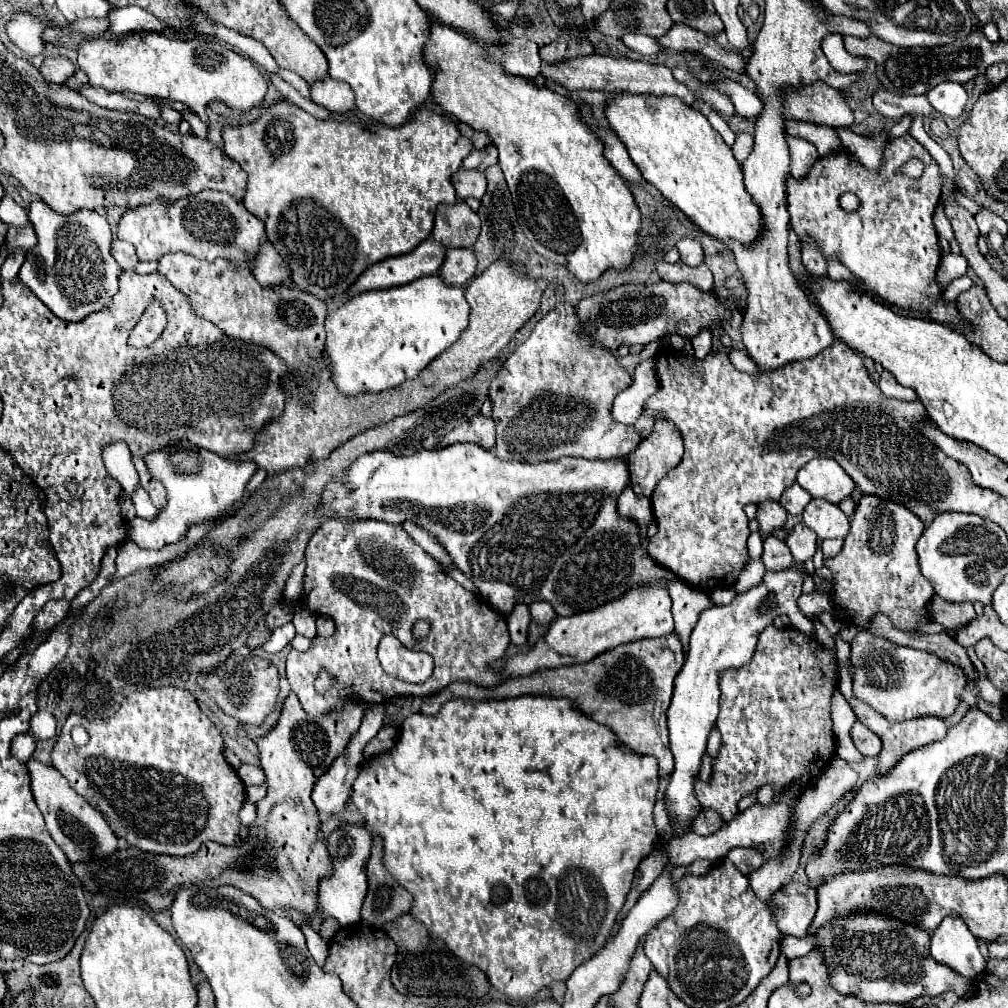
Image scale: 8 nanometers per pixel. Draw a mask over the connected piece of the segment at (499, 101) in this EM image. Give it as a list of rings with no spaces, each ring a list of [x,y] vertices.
[[[432,22],[426,60],[436,68],[432,82],[434,104],[470,128],[488,134],[496,144],[518,222],[538,254],[566,266],[580,282],[588,284],[596,282],[610,268],[618,272],[628,270],[636,252],[640,210],[626,180],[602,156],[602,142],[578,120],[572,100],[550,88],[536,88],[528,78],[504,72],[502,66],[486,62],[482,54],[484,48],[478,42],[464,38],[464,34],[450,26]]]

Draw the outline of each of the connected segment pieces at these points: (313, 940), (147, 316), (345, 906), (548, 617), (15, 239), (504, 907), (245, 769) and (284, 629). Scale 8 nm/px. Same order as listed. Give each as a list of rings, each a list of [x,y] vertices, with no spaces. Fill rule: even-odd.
[[[308,924],[302,928],[302,932],[304,932],[304,936],[306,936],[306,944],[308,944],[308,950],[310,950],[312,958],[314,958],[320,966],[324,966],[327,959],[326,956],[328,956],[329,941],[322,940],[320,934],[318,934],[316,930],[312,930]]]
[[[154,300],[144,314],[140,316],[138,324],[134,326],[134,332],[130,334],[128,342],[136,348],[146,348],[152,342],[156,342],[160,338],[160,334],[164,332],[168,320],[166,320],[166,312],[162,308],[162,304],[158,300]]]
[[[342,824],[328,836],[328,852],[334,862],[334,876],[320,882],[320,910],[328,916],[334,916],[340,926],[360,922],[360,908],[368,892],[366,862],[370,858],[370,850],[372,834],[362,824]]]
[[[534,602],[530,604],[530,620],[538,622],[538,626],[546,626],[546,622],[552,622],[556,616],[550,602]]]
[[[28,222],[28,226],[22,228],[22,230],[10,226],[6,240],[10,242],[10,252],[12,252],[14,248],[28,248],[28,250],[30,250],[30,248],[34,248],[34,246],[38,244],[38,236],[36,236],[34,226],[32,226],[30,222]]]
[[[518,696],[508,698],[506,702],[464,698],[446,702],[438,716],[426,716],[420,712],[410,714],[400,726],[396,746],[362,764],[360,774],[354,780],[352,800],[364,814],[364,826],[372,834],[382,834],[386,868],[390,868],[394,878],[414,894],[414,906],[410,912],[424,922],[430,932],[440,936],[458,958],[476,964],[498,992],[512,1000],[530,1000],[542,988],[550,986],[550,982],[566,980],[578,964],[588,960],[592,952],[606,944],[616,916],[626,902],[626,894],[630,892],[632,872],[636,872],[638,864],[654,852],[658,840],[654,822],[658,780],[658,762],[654,756],[636,754],[622,746],[608,726],[582,714],[568,698]],[[500,884],[504,886],[504,896],[498,896],[500,892],[496,892]]]
[[[242,764],[236,772],[238,772],[240,780],[242,780],[246,786],[264,784],[264,770],[262,770],[260,766],[248,766],[248,764]]]
[[[286,622],[284,626],[280,626],[280,628],[276,628],[276,630],[272,632],[272,638],[262,646],[262,650],[268,652],[268,654],[280,652],[284,646],[288,646],[288,644],[292,642],[294,634],[296,634],[296,632],[294,632],[294,626],[292,626],[290,622]]]

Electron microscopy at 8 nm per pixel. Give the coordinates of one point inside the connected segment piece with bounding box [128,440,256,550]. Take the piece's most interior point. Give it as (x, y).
(199, 484)

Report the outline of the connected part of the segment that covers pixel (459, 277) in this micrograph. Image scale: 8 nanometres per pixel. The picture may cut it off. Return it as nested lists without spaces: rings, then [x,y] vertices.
[[[450,248],[440,268],[440,276],[446,278],[446,282],[450,284],[466,286],[474,278],[476,264],[478,260],[472,248]]]

